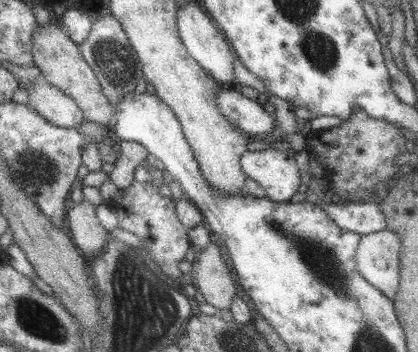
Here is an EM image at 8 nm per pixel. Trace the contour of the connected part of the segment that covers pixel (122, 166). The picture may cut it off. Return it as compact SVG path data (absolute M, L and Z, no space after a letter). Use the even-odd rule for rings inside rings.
M120 140L117 150L118 157L108 178L114 184L115 189L120 190L126 189L132 184L135 167L148 156L148 152L141 144L132 140Z

